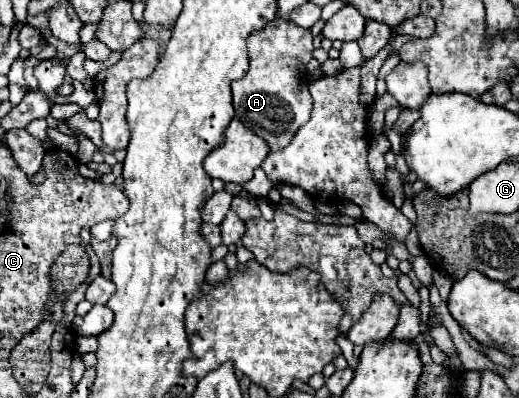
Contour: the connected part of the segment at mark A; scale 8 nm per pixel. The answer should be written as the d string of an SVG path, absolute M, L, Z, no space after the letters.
M276 17L262 31L248 37L250 71L232 83L236 117L258 137L262 137L272 151L284 149L294 133L310 119L312 97L308 93L306 65L312 59L312 35L294 23Z

